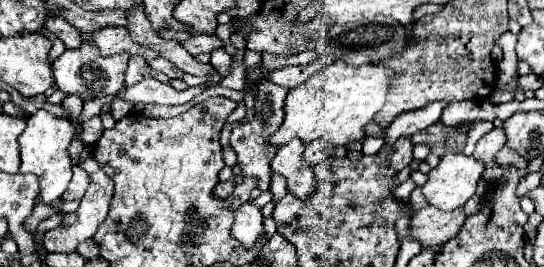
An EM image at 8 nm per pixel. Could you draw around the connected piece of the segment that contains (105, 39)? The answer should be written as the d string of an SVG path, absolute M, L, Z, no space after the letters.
M103 27L91 35L91 41L97 45L103 57L111 57L117 53L129 53L129 55L143 57L147 63L157 57L155 51L147 51L147 47L139 47L137 43L133 43L125 27Z

